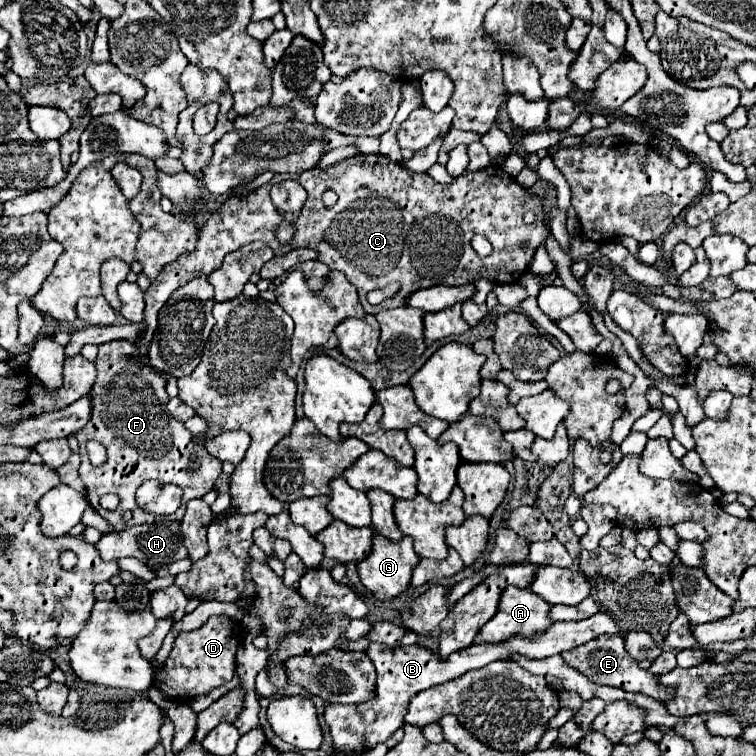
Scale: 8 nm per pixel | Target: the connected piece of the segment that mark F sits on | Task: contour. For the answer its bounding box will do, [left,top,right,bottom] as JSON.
[77,343,221,531]

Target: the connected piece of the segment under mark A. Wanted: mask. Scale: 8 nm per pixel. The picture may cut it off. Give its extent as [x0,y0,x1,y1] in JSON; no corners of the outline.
[481,587,553,643]

